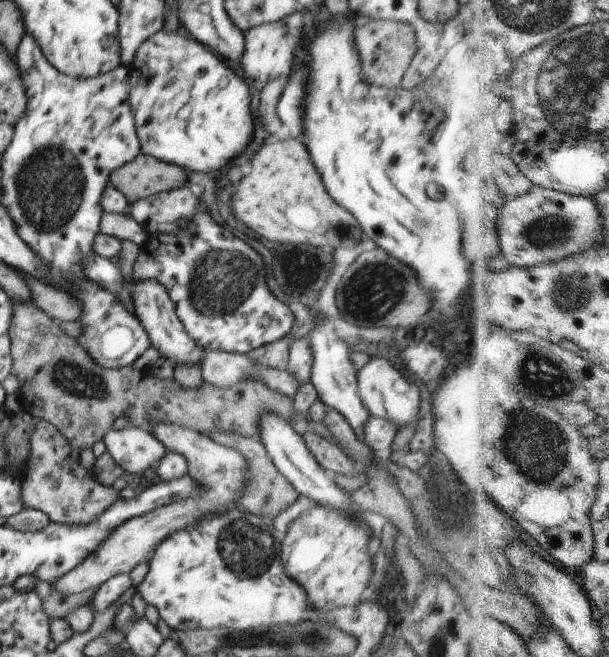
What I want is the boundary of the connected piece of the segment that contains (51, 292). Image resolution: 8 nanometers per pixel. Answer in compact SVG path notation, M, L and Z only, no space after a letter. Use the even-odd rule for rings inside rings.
M15 270L16 274L30 285L30 296L37 308L40 308L54 321L75 322L83 318L82 302L64 290L56 290L50 285L43 284L40 280L30 280L28 274Z

